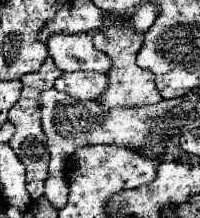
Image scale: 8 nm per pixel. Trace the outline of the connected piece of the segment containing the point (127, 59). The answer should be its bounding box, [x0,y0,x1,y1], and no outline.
[93,17,161,107]

